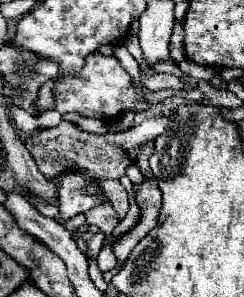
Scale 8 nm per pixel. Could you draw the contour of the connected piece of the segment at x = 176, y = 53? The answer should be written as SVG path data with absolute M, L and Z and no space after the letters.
M175 21L175 27L173 27L173 35L171 35L171 43L169 43L169 53L171 53L171 59L175 63L179 63L181 59L185 59L183 55L183 21Z

